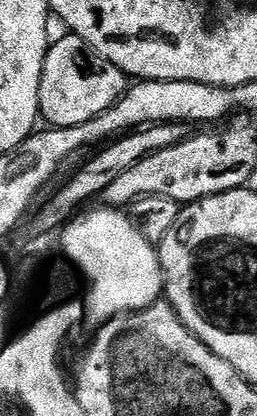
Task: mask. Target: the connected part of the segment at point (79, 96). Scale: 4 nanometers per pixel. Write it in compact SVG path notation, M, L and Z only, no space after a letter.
M71 32L65 35L65 38L60 38L57 42L55 39L49 45L48 55L42 64L40 118L48 121L45 123L52 128L70 128L86 124L86 120L94 120L94 116L113 106L130 85L128 75L107 62L94 48L90 48L86 40Z

